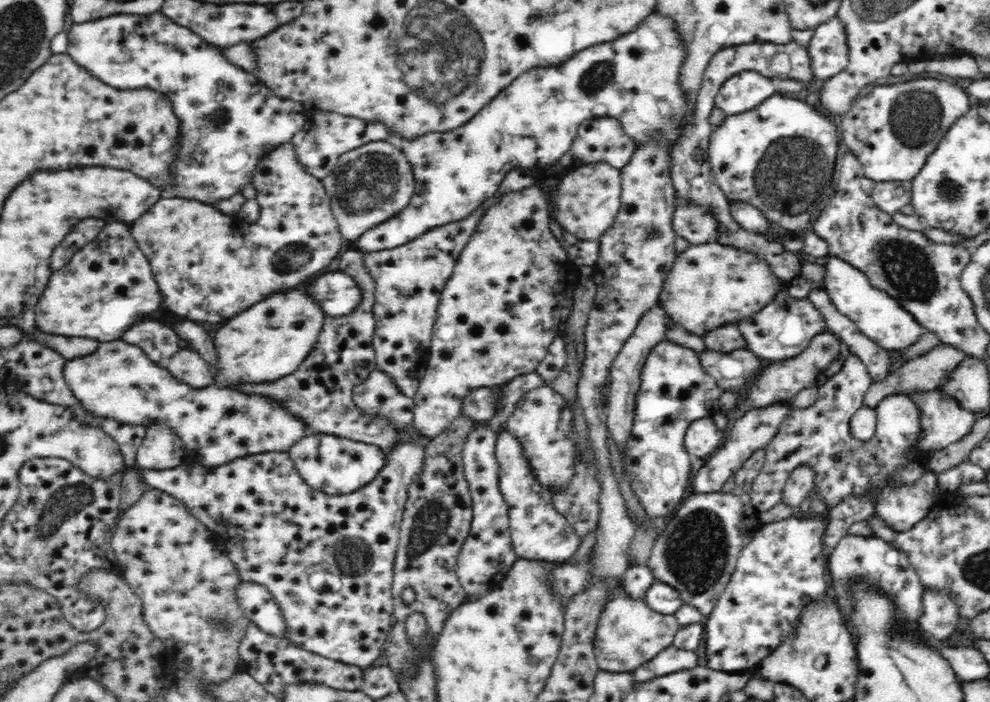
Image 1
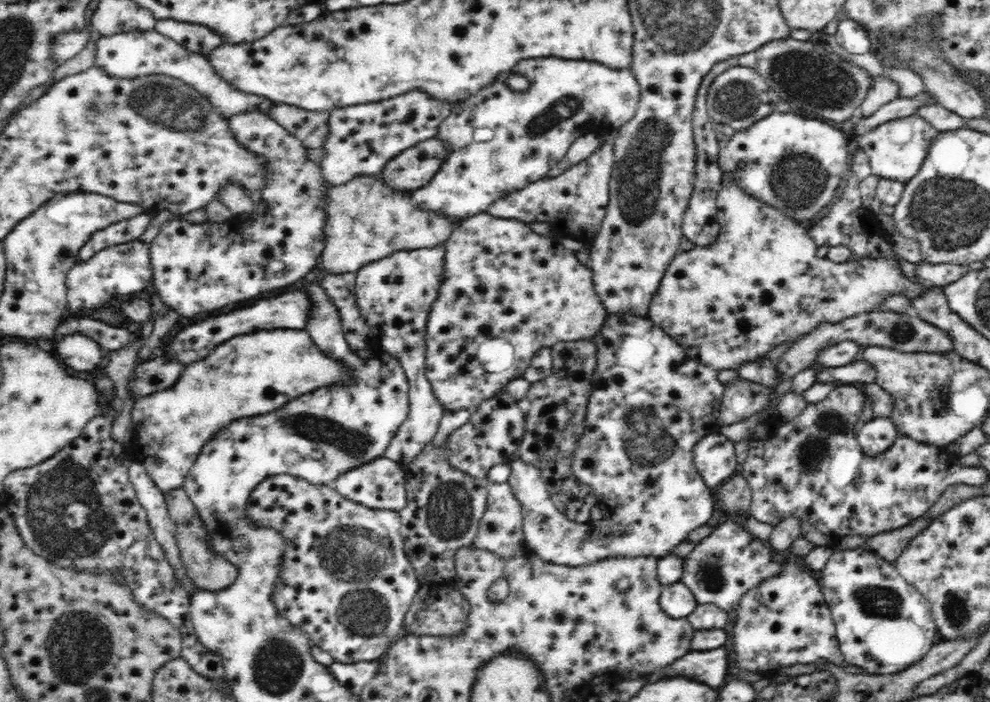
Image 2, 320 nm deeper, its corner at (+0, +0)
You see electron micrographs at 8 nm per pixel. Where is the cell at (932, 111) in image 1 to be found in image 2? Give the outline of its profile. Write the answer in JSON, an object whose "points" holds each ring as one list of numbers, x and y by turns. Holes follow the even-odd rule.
{"points":[[908,116,878,124,858,140,870,159,872,175,906,183,918,174,929,151,930,143,939,132,919,116]]}

